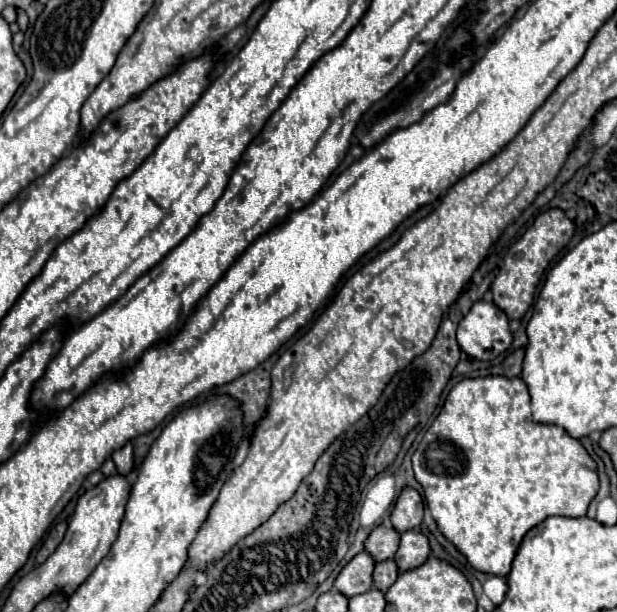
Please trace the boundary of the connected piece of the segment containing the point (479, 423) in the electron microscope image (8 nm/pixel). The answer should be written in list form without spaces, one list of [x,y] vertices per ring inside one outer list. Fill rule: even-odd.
[[[520,377],[462,379],[448,393],[440,415],[412,455],[414,475],[424,487],[424,497],[438,529],[468,557],[474,569],[502,577],[510,573],[522,537],[534,525],[550,515],[586,515],[600,487],[598,465],[584,445],[558,425],[536,423],[530,405],[528,385]]]

